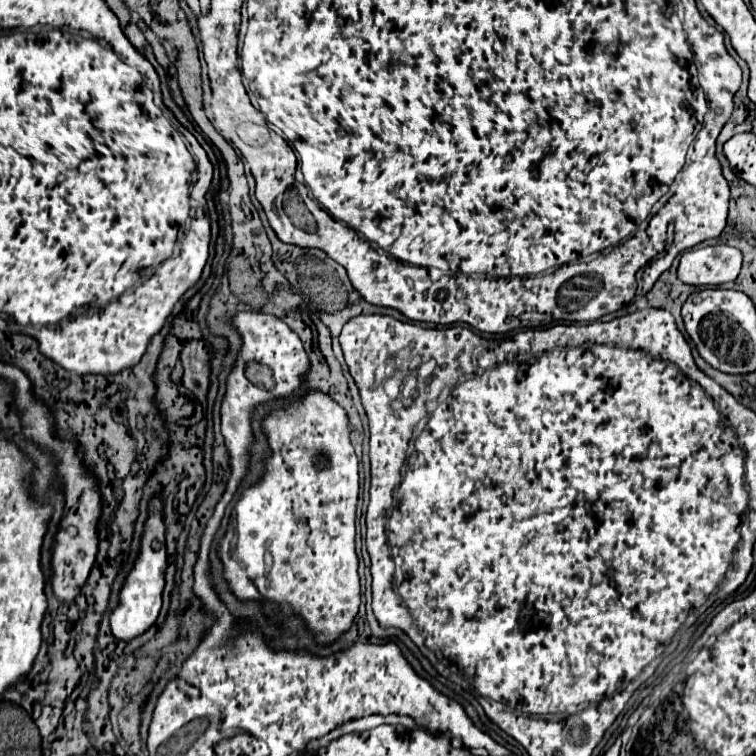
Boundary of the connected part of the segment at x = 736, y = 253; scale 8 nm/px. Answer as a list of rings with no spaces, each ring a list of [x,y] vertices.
[[[715,245],[683,253],[677,277],[687,285],[713,287],[735,281],[743,263],[739,249],[729,245]]]

